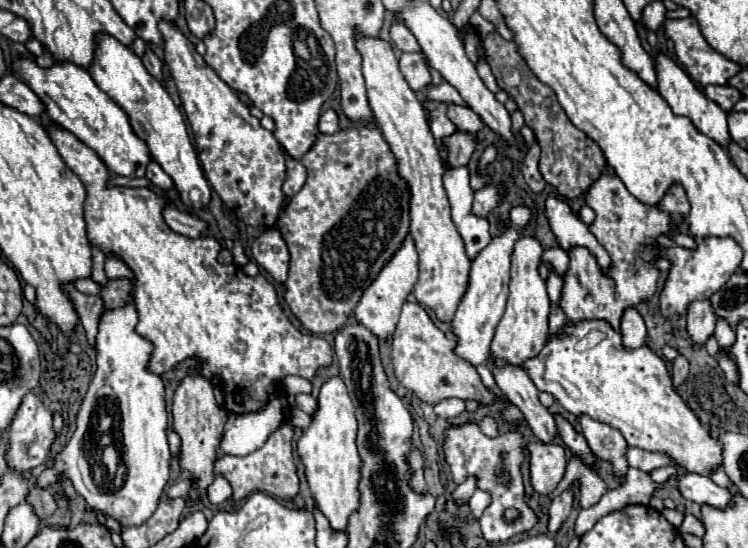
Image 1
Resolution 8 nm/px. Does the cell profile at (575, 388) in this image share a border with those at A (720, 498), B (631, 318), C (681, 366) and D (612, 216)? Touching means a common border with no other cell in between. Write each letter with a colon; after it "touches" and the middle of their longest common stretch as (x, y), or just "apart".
A: touches (693, 471)
B: touches (626, 346)
C: touches (672, 382)
D: touches (595, 318)

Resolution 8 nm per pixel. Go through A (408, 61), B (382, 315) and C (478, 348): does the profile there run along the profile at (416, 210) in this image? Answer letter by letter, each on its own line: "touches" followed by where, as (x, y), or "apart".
A: touches (405, 78)
B: touches (417, 262)
C: touches (463, 293)

